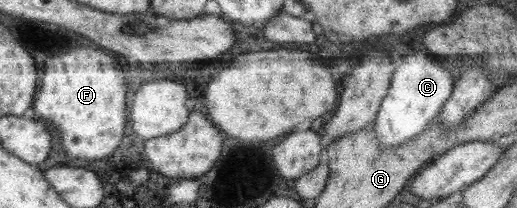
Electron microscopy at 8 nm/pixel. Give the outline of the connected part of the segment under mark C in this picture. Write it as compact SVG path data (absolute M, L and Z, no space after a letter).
M414 53L402 59L398 71L392 77L388 95L384 97L373 125L373 133L378 143L386 149L398 147L410 139L420 136L440 113L442 106L452 95L452 77L428 55Z

